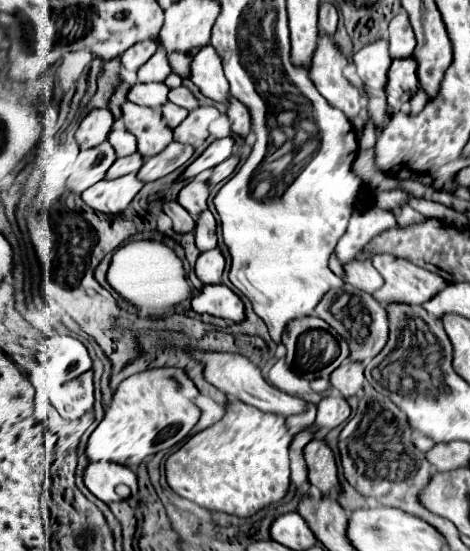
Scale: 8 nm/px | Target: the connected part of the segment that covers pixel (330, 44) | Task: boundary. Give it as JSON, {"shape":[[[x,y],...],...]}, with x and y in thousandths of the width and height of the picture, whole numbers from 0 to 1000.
{"shape":[[[681,56],[677,82],[660,114],[664,147],[681,165],[681,172],[698,187],[706,187],[706,194],[732,201],[732,209],[749,216],[770,198],[770,187],[766,187],[770,176],[766,176],[766,165],[732,140],[728,129],[736,118],[740,118],[740,107],[728,100],[711,71],[689,64],[689,56]]]}

